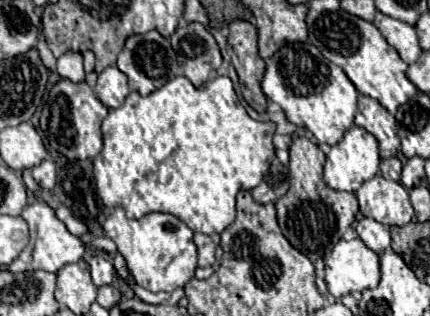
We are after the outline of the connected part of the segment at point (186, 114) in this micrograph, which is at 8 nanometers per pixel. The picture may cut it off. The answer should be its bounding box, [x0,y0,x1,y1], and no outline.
[94,76,276,234]

